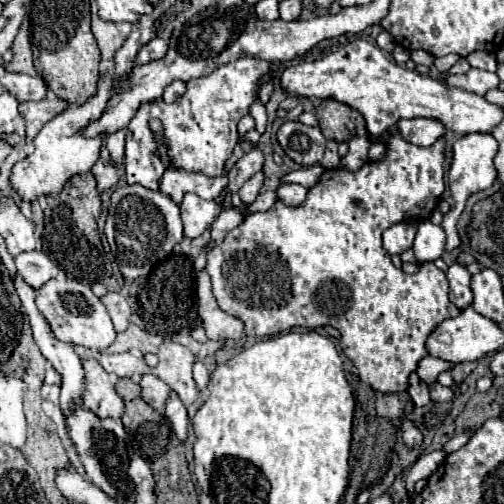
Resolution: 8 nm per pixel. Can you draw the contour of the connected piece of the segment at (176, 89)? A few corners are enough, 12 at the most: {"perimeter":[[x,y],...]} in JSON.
{"perimeter":[[174,81],[164,91],[164,101],[174,103],[184,91],[184,81]]}

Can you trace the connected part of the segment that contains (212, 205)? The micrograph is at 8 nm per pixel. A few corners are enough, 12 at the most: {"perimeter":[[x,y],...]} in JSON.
{"perimeter":[[186,193],[180,203],[184,237],[202,235],[222,207]]}

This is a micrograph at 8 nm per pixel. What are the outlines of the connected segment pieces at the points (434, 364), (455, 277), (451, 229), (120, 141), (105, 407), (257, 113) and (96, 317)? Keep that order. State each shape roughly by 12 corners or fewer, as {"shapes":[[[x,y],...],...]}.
{"shapes":[[[424,357],[416,373],[422,381],[434,383],[442,371],[454,365]],[[454,263],[448,273],[450,301],[464,309],[472,303],[466,267]],[[488,133],[454,143],[445,250],[460,245],[456,221],[466,199],[492,187],[498,141]],[[114,133],[106,137],[106,149],[110,151],[112,163],[122,169],[124,161],[124,135]],[[84,359],[86,409],[100,419],[120,419],[124,401],[110,375]],[[256,99],[250,105],[250,115],[256,121],[256,131],[266,129],[266,109]],[[54,277],[36,305],[54,337],[106,349],[117,333],[86,283]]]}

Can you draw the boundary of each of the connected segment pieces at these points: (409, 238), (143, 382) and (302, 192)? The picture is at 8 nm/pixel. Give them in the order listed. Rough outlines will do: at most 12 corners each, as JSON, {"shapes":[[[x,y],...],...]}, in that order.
{"shapes":[[[406,221],[384,231],[384,249],[394,255],[412,247],[416,225]],[[154,375],[140,377],[142,399],[164,413],[170,387]],[[280,185],[278,199],[288,207],[304,203],[308,189],[302,185]]]}

